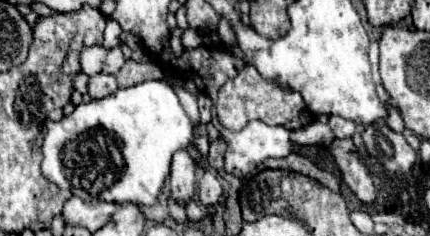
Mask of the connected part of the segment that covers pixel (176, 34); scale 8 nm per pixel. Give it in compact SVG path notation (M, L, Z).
M174 26L170 30L170 44L172 44L172 50L174 50L176 56L180 56L182 50L184 50L184 46L182 46L182 34L184 34L184 30L178 28L178 26Z

